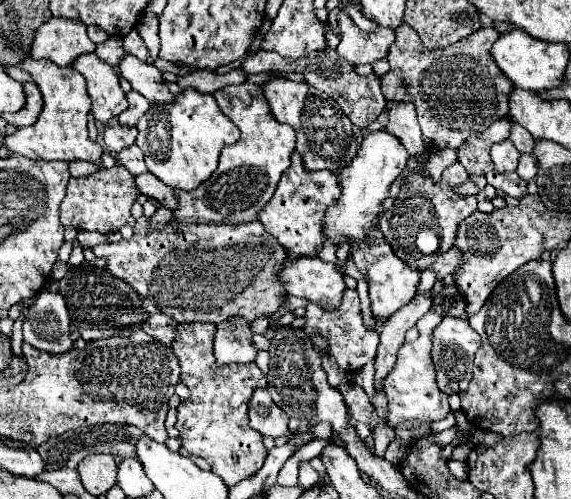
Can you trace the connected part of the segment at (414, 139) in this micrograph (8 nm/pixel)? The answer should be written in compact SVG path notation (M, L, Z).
M387 102L385 112L389 118L387 130L403 142L403 146L409 150L409 154L415 156L419 152L425 152L415 106L409 102Z

